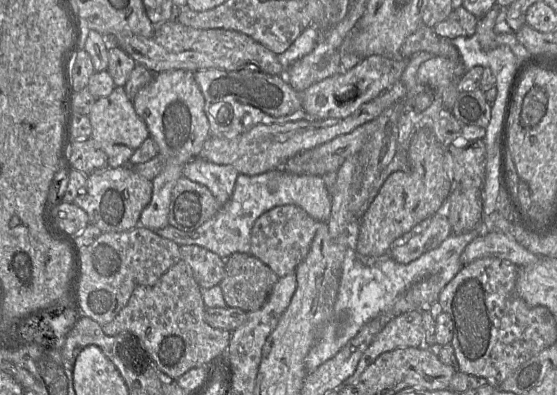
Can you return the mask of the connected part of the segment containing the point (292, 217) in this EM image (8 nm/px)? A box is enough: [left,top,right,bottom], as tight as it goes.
[250,204,319,278]

